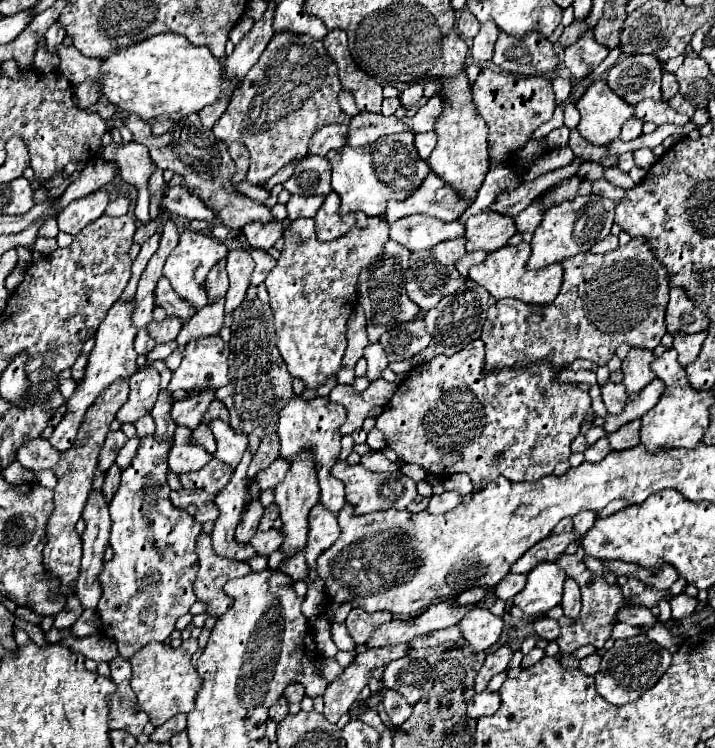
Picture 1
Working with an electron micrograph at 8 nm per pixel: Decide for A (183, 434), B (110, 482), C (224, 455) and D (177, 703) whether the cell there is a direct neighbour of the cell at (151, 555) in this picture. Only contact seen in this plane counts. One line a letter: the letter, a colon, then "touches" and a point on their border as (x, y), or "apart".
A: touches (167, 457)
B: touches (118, 486)
C: apart
D: touches (145, 645)

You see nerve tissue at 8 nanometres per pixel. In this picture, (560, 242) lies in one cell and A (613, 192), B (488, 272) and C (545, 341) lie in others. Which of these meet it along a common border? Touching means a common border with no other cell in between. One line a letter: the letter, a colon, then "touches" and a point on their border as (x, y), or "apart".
A: touches (603, 197)
B: touches (537, 268)
C: touches (575, 254)

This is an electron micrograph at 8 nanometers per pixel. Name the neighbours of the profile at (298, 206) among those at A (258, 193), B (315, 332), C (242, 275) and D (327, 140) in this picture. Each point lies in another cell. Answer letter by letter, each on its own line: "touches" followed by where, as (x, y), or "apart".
A: apart
B: touches (302, 217)
C: apart
D: apart

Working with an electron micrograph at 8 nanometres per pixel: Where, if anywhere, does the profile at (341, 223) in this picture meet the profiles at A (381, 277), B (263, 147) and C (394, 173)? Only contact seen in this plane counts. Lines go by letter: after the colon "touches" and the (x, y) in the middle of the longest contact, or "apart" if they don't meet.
A: apart
B: apart
C: touches (340, 204)

